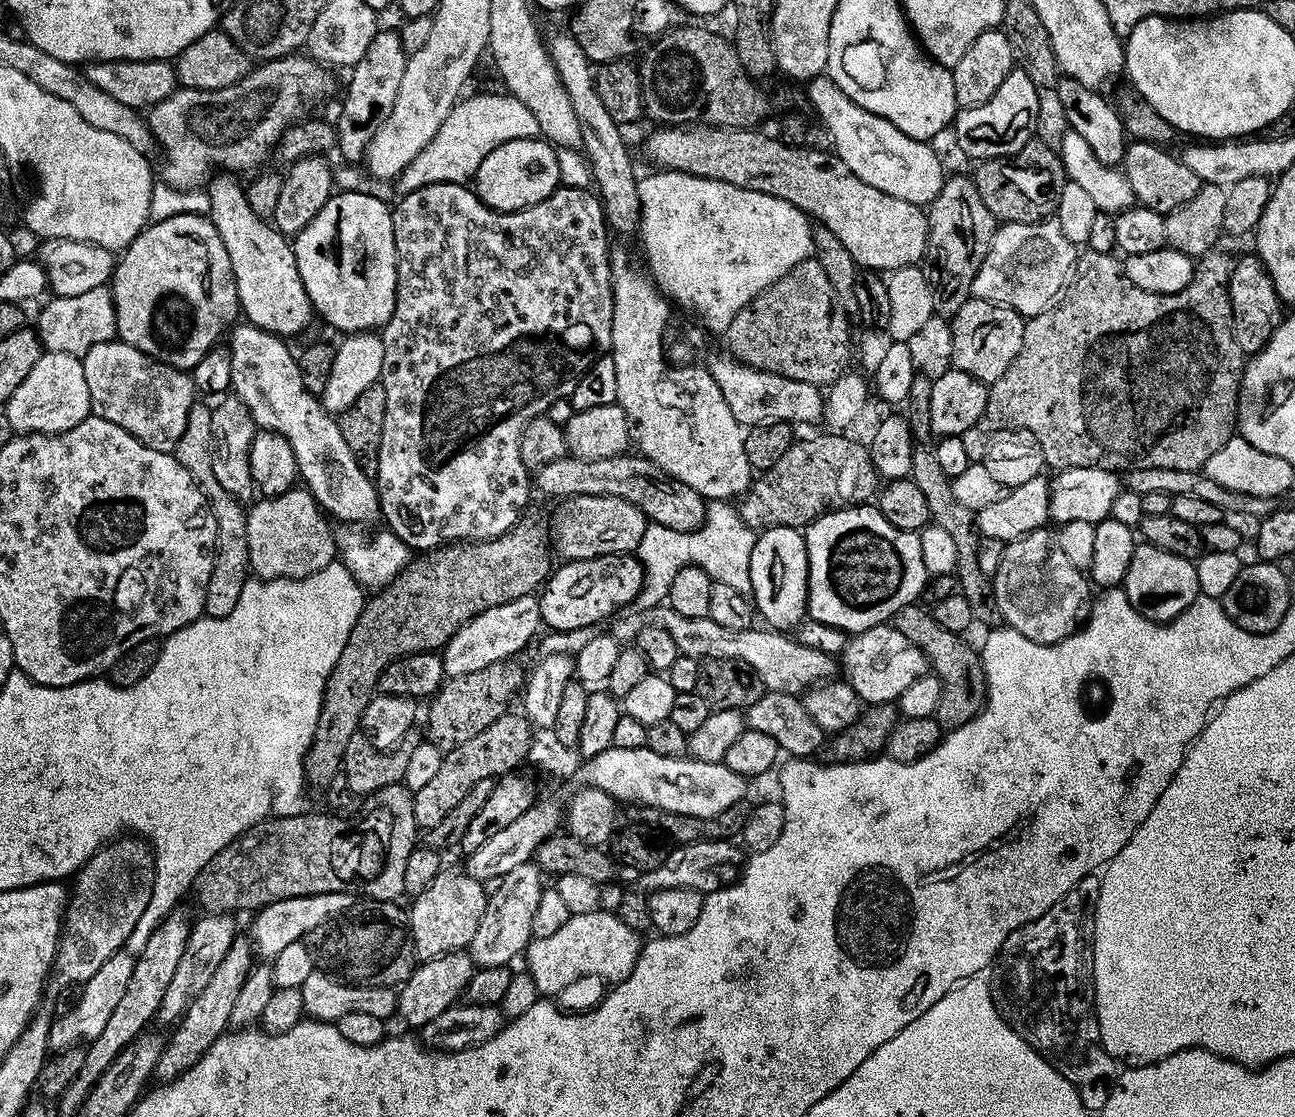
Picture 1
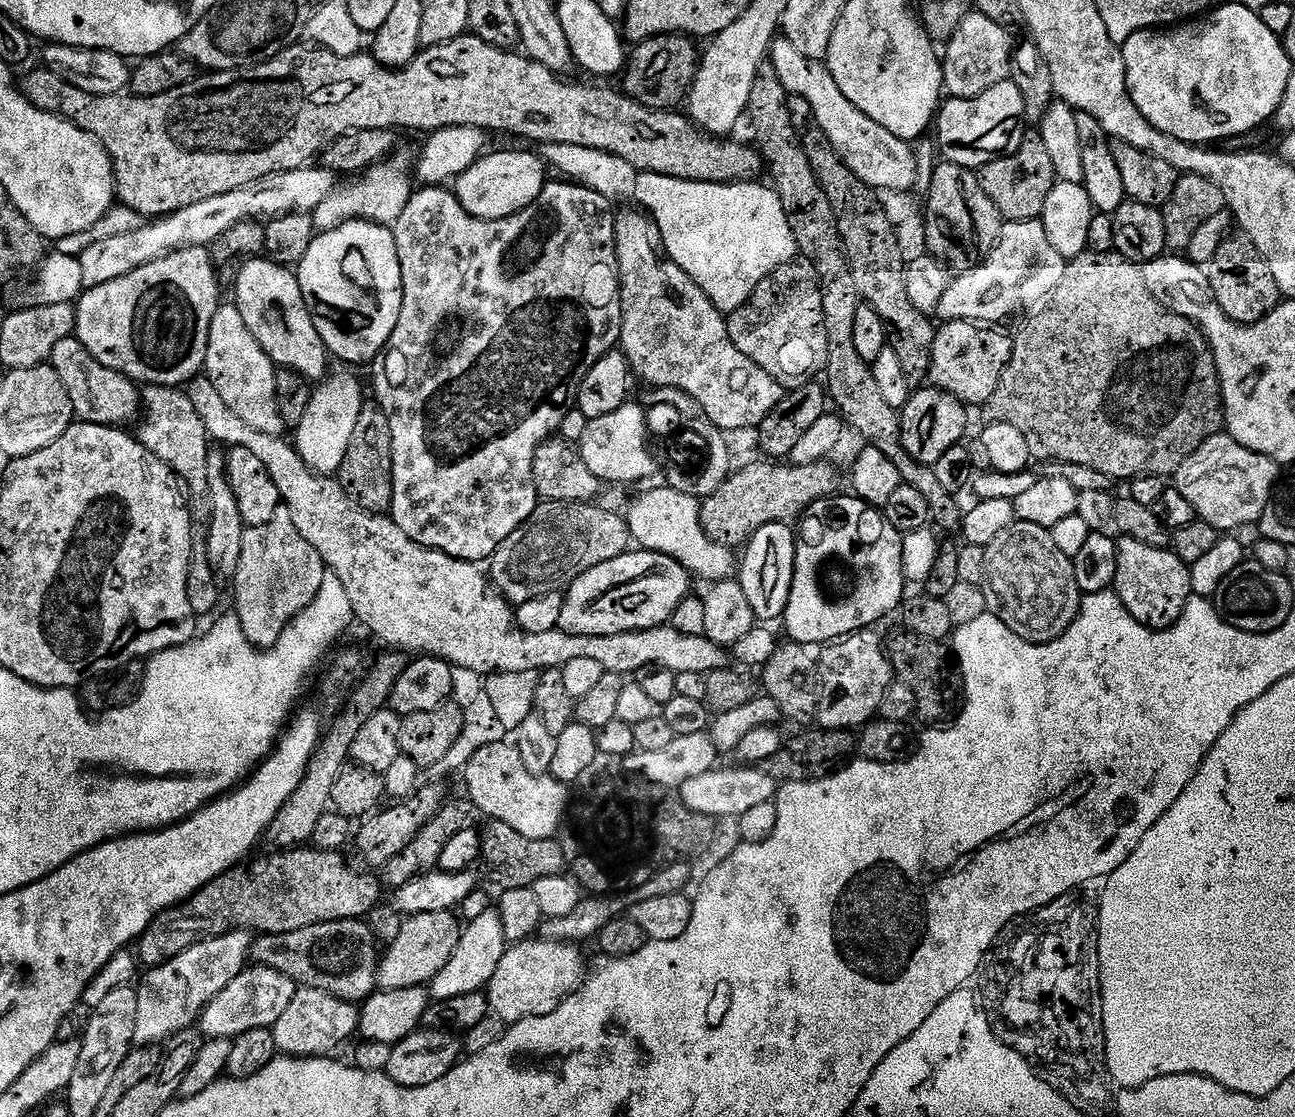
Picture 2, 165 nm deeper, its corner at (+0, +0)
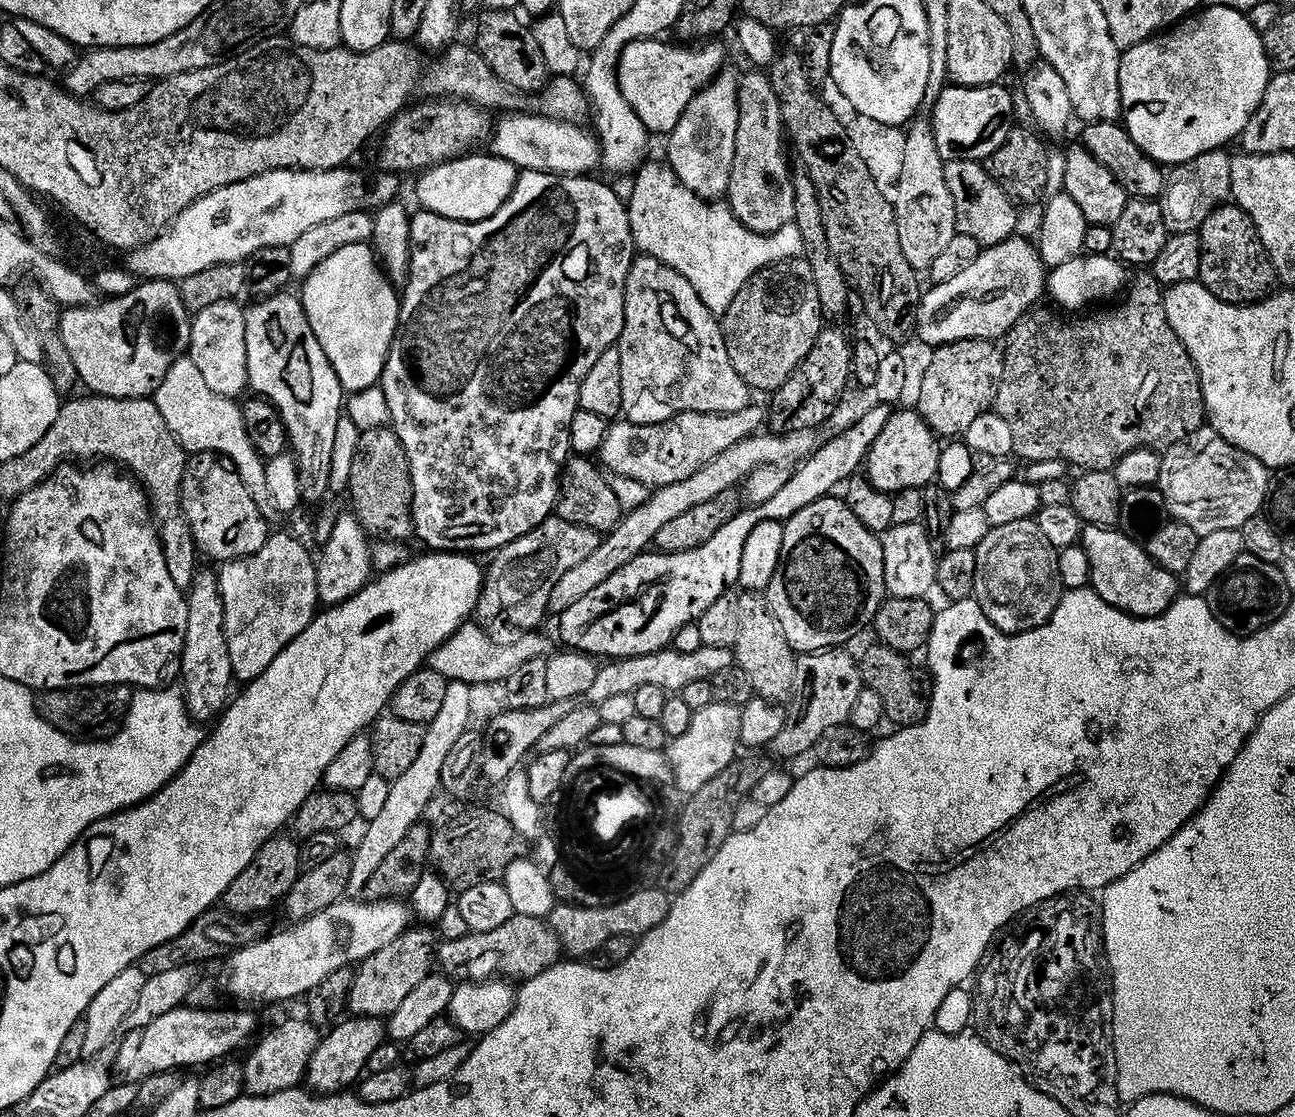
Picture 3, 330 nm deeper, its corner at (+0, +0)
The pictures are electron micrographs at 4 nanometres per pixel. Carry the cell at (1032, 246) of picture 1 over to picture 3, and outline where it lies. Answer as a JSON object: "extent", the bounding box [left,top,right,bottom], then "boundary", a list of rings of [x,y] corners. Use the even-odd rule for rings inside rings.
{"extent":[915,238,1046,350],"boundary":[[[1013,238],[1007,240],[1006,242],[1002,242],[998,246],[994,246],[993,248],[983,249],[980,257],[978,257],[978,259],[974,262],[974,266],[970,266],[967,270],[962,270],[962,274],[958,274],[958,278],[954,278],[950,282],[942,282],[941,284],[929,287],[929,292],[927,289],[927,291],[921,295],[920,308],[916,312],[915,335],[917,337],[920,336],[922,343],[929,344],[929,349],[935,350],[941,348],[942,346],[946,346],[947,344],[958,342],[959,340],[991,340],[993,342],[1000,342],[1007,337],[1008,333],[1012,331],[1012,328],[1016,323],[1024,319],[1025,316],[1029,315],[1029,313],[1031,313],[1033,309],[1039,305],[1036,303],[1039,302],[1040,295],[1043,297],[1046,292],[1046,269],[1044,263],[1042,262],[1042,258],[1040,257],[1039,247],[1037,247],[1033,241],[1031,244],[1028,240],[1020,239],[1021,238]]]}

